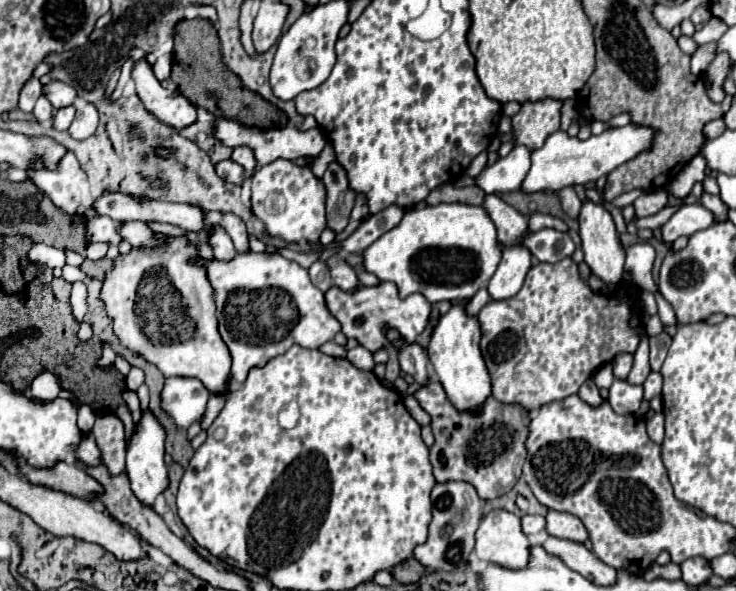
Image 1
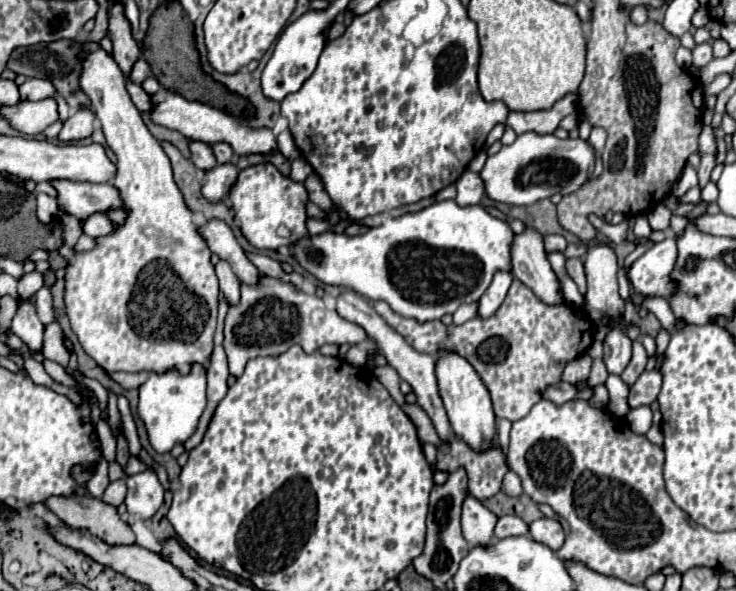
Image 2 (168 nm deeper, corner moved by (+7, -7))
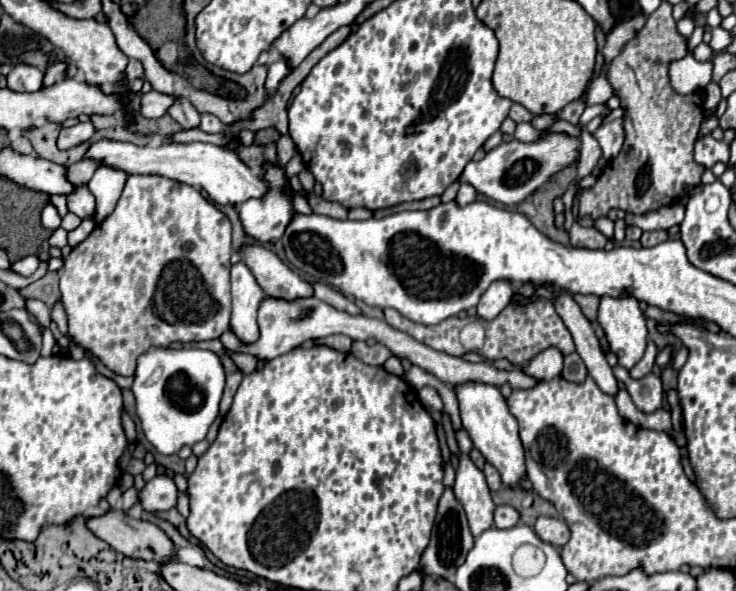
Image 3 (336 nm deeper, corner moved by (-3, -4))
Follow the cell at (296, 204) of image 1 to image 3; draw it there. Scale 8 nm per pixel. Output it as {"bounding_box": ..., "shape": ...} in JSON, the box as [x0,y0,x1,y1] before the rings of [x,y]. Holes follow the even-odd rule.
{"bounding_box":[240,165,296,243],"shape":[[[268,165],[264,171],[264,181],[268,183],[268,191],[260,199],[250,199],[240,205],[240,219],[242,219],[244,231],[260,243],[280,239],[296,213],[292,207],[292,193],[290,193],[290,185],[288,185],[288,177],[286,177],[284,167]]]}

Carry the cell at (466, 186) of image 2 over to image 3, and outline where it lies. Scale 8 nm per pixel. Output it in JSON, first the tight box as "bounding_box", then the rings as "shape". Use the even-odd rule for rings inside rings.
{"bounding_box":[456,183,478,205],"shape":[[[462,183],[460,191],[456,195],[456,201],[458,201],[458,205],[468,205],[468,203],[472,203],[476,199],[476,195],[478,195],[478,191],[470,183]]]}

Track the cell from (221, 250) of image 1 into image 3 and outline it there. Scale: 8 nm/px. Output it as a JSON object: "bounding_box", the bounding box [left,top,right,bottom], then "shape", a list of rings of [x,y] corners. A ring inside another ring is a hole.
{"bounding_box":[230,261,264,341],"shape":[[[240,261],[232,265],[232,319],[230,329],[242,341],[258,339],[258,301],[262,301],[264,293],[256,283],[250,269]]]}

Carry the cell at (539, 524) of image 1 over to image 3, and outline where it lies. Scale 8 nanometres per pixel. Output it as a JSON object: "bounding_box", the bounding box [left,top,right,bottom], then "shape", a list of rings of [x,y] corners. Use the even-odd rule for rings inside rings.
{"bounding_box":[494,505,520,529],"shape":[[[500,505],[496,507],[496,513],[494,513],[494,525],[498,529],[510,529],[514,525],[520,523],[520,513],[510,507],[510,505]]]}

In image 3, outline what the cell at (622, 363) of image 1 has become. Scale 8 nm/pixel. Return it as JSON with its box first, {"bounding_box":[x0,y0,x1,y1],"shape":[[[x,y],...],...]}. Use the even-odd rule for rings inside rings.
{"bounding_box":[598,295,646,369],"shape":[[[624,295],[624,297],[600,297],[600,305],[598,305],[598,323],[602,325],[610,349],[614,351],[614,355],[618,357],[618,363],[626,369],[632,369],[644,355],[646,349],[646,319],[644,313],[640,311],[638,301],[634,301],[634,297]]]}

